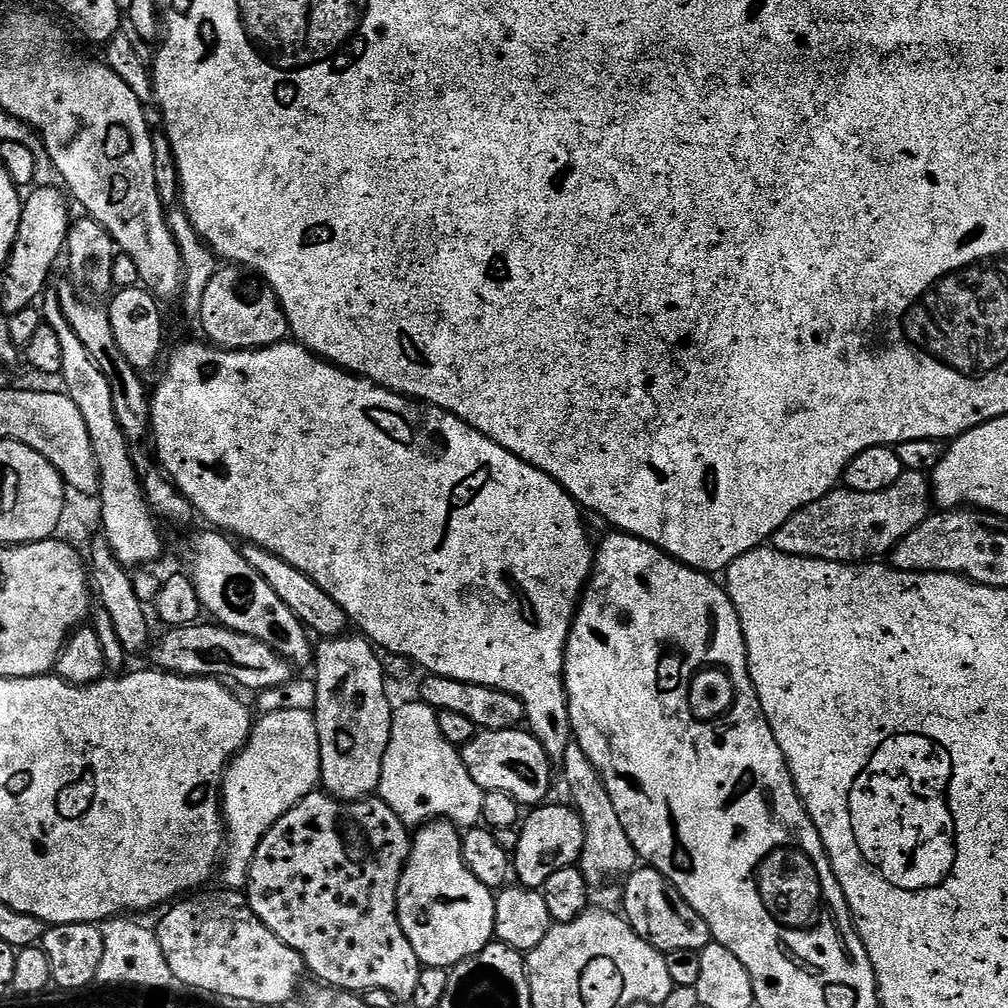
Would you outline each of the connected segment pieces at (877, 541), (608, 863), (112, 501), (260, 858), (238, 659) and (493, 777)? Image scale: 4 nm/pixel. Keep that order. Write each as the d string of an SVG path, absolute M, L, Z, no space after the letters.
M905 470L902 478L894 482L886 490L878 490L878 494L858 494L847 490L827 492L821 500L810 506L798 509L790 519L772 536L771 547L791 556L805 556L811 560L829 560L835 564L858 564L871 561L873 558L884 558L892 548L910 530L914 530L930 515L930 480L923 472Z
M574 742L568 744L560 767L573 800L571 803L582 818L584 842L578 867L589 887L596 888L612 878L628 875L638 864L636 848L630 842L629 835L626 834L618 814L614 811L614 804L605 784L601 781L599 772L586 758L585 751Z
M48 294L42 300L42 320L47 327L58 334L58 343L62 345L62 370L60 376L64 385L63 391L82 410L86 430L94 450L98 474L100 475L99 498L101 500L101 522L103 539L112 548L118 562L128 570L140 570L152 563L164 552L160 541L160 532L156 529L157 517L148 507L144 496L144 487L140 485L140 476L132 461L132 449L124 436L122 426L118 426L118 414L114 414L114 394L110 394L110 382L106 374L90 358L86 346L82 346L78 334L70 330L66 314L62 312L60 297Z
M323 790L311 792L298 806L291 808L262 838L258 846L258 854L254 854L252 865L248 871L248 886L246 895L250 910L266 926L266 930L273 932L290 950L294 950L304 959L304 967L309 973L316 975L315 979L319 983L329 988L339 988L341 992L354 992L363 994L370 990L386 990L397 1001L411 1001L415 988L418 986L420 977L421 962L418 954L414 954L414 946L406 938L406 934L400 925L400 919L396 913L396 891L400 875L404 869L404 863L408 860L408 855L412 849L412 836L407 826L386 806L386 802L379 798L365 798L363 800L338 800L334 796L329 796Z
M204 623L168 628L165 636L151 645L150 655L156 663L153 665L161 672L171 672L177 676L206 676L233 685L241 684L249 688L252 694L282 686L294 679L294 665L266 646L266 642L258 642L258 638L250 638L250 634L235 632L222 624Z
M519 727L477 731L476 737L462 745L459 754L466 770L470 770L470 778L485 792L510 794L522 806L539 806L549 799L554 764L531 731L520 731Z

